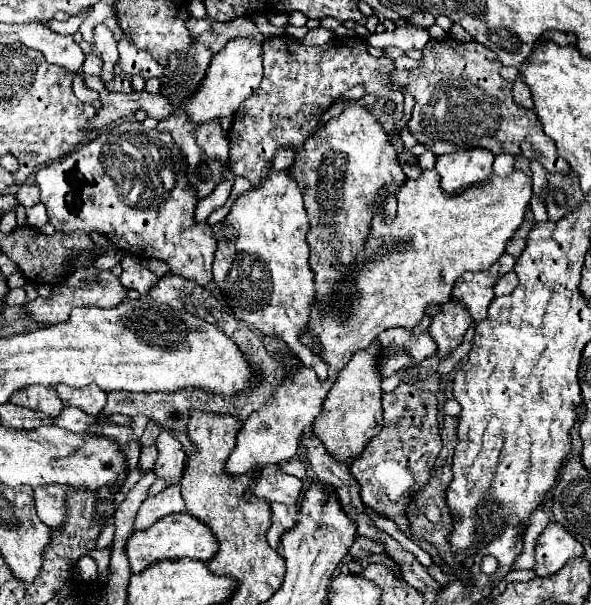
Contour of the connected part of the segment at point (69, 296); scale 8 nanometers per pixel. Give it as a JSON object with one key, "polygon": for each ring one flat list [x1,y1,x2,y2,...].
{"polygon":[[89,267,89,269,79,269,73,271,73,275,65,277,61,283,57,283,57,287,53,287,49,297,37,297,35,301,29,301,27,313,41,323,63,323,69,319,71,311,75,307,115,307,117,303,121,303,127,297,127,287,123,287,119,283,119,279,111,273,111,271,101,271,97,267]]}

